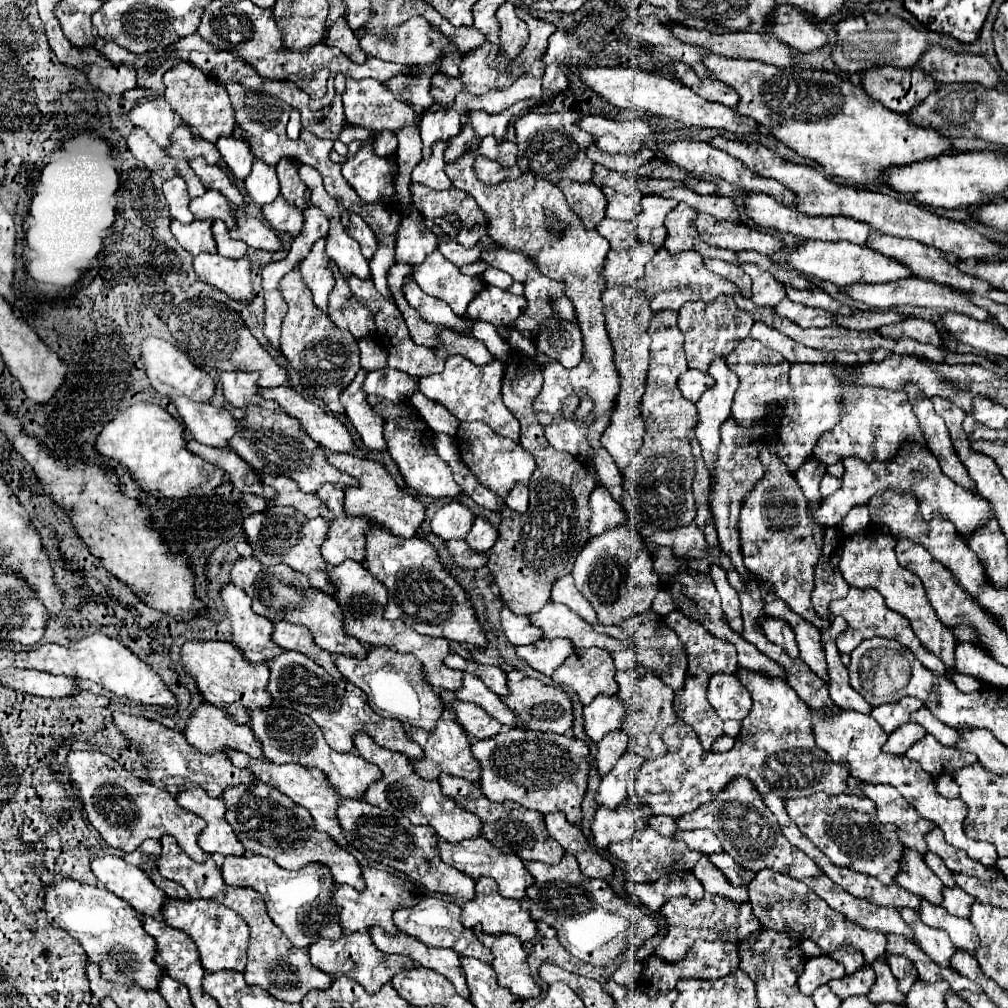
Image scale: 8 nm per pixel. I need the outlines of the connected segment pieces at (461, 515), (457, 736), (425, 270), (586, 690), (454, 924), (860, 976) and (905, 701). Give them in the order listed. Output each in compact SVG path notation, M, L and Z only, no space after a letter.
M450 502L442 506L432 518L432 532L442 540L466 538L474 522L474 514L462 502Z
M438 720L438 726L434 732L424 732L424 730L416 730L416 728L408 728L410 738L414 742L418 742L424 750L424 758L422 760L412 760L414 768L418 770L418 774L426 780L438 780L440 774L450 774L450 776L460 776L466 778L470 782L478 782L480 780L480 772L482 766L480 762L472 756L470 746L472 742L468 740L466 730L462 730L462 726L458 726L458 722L454 720Z
M438 250L428 254L422 264L414 266L414 280L426 294L444 300L456 316L464 316L470 300L484 288L484 284L472 276L460 274Z
M586 648L574 650L570 658L552 674L556 684L566 684L576 690L582 704L590 704L598 694L616 694L618 684L614 680L616 666L608 650Z
M426 896L426 898L422 898L422 902L418 906L398 910L394 914L394 924L398 926L400 932L420 940L426 946L432 946L432 948L452 948L460 956L472 956L472 958L478 958L478 960L482 960L486 964L492 964L492 960L494 960L492 952L478 942L478 938L474 936L472 930L464 928L460 916L462 916L462 910L460 910L458 904L442 900L442 898Z
M864 966L860 970L856 970L854 974L850 976L844 976L840 980L830 980L828 984L834 988L834 994L838 994L842 1000L848 998L848 996L854 996L854 994L868 994L872 984L874 984L874 970L870 966Z
M906 696L906 698L900 698L898 702L876 706L870 716L882 726L882 730L884 730L886 734L892 734L898 726L906 724L906 722L910 720L910 712L918 710L920 706L924 706L922 700Z

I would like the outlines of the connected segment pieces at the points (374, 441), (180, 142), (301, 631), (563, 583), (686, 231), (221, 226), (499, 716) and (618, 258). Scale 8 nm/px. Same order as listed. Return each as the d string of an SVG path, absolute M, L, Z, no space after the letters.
M360 370L350 386L346 386L340 394L340 402L344 404L348 420L354 424L356 432L362 436L366 448L370 450L386 450L386 442L382 436L384 420L378 416L372 406L366 402L366 394L362 390L362 382L366 380L368 370Z
M178 128L174 132L174 144L170 146L168 154L178 160L194 160L202 156L208 164L218 164L222 158L220 150L214 144L194 136L188 128Z
M276 622L274 624L274 642L284 650L296 650L310 660L314 660L318 666L322 666L334 680L342 680L344 676L338 674L338 668L334 664L334 658L330 652L316 646L312 632L306 626L290 624L290 622Z
M564 576L554 584L552 590L552 600L566 604L570 610L574 610L582 620L586 620L588 624L596 626L600 624L596 618L596 612L592 608L592 604L578 592L578 588L574 586L574 578L572 576Z
M680 202L680 204L666 216L668 236L666 236L664 248L666 248L670 254L678 254L678 252L684 252L684 250L696 250L696 252L700 252L704 258L710 256L710 258L734 260L732 252L722 252L720 248L708 246L706 242L702 242L702 240L698 238L698 232L696 232L694 226L692 226L692 220L696 218L696 214L698 214L698 212L690 210L690 206L686 206L684 202Z
M218 220L212 226L212 232L214 232L214 238L216 238L216 246L218 246L218 254L220 256L226 256L226 258L244 258L246 256L248 246L244 242L234 240L228 234L228 228L226 228L226 224L222 220Z
M464 674L462 690L456 690L454 694L458 696L458 700L466 700L466 702L474 702L474 704L482 706L484 710L488 710L488 714L492 718L496 718L506 728L518 726L514 712L502 702L502 698L498 694L494 694L490 688L486 688L486 684L480 678L476 678L472 674Z
M642 242L636 248L618 252L610 250L606 257L606 264L602 270L602 278L606 280L606 286L636 286L636 282L644 276L646 262L656 254L652 246L642 246Z

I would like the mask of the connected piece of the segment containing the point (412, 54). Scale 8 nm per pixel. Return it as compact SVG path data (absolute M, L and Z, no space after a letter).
M414 16L410 18L410 22L404 22L402 26L398 26L394 42L378 38L376 34L366 34L366 36L360 36L360 46L368 56L388 60L388 62L398 62L398 64L428 64L428 62L434 62L438 54L444 54L440 62L440 72L446 72L450 76L458 74L458 62L462 62L462 54L458 54L456 48L452 48L452 42L446 36L436 34L434 28L430 28L430 24L422 16Z

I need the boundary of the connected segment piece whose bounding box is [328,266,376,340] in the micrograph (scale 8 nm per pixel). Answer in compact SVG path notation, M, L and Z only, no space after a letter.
M332 266L336 286L330 292L328 300L328 318L342 330L350 330L356 340L360 338L372 338L376 334L374 316L366 306L362 306L354 294L350 292L350 286L342 278L338 266Z

